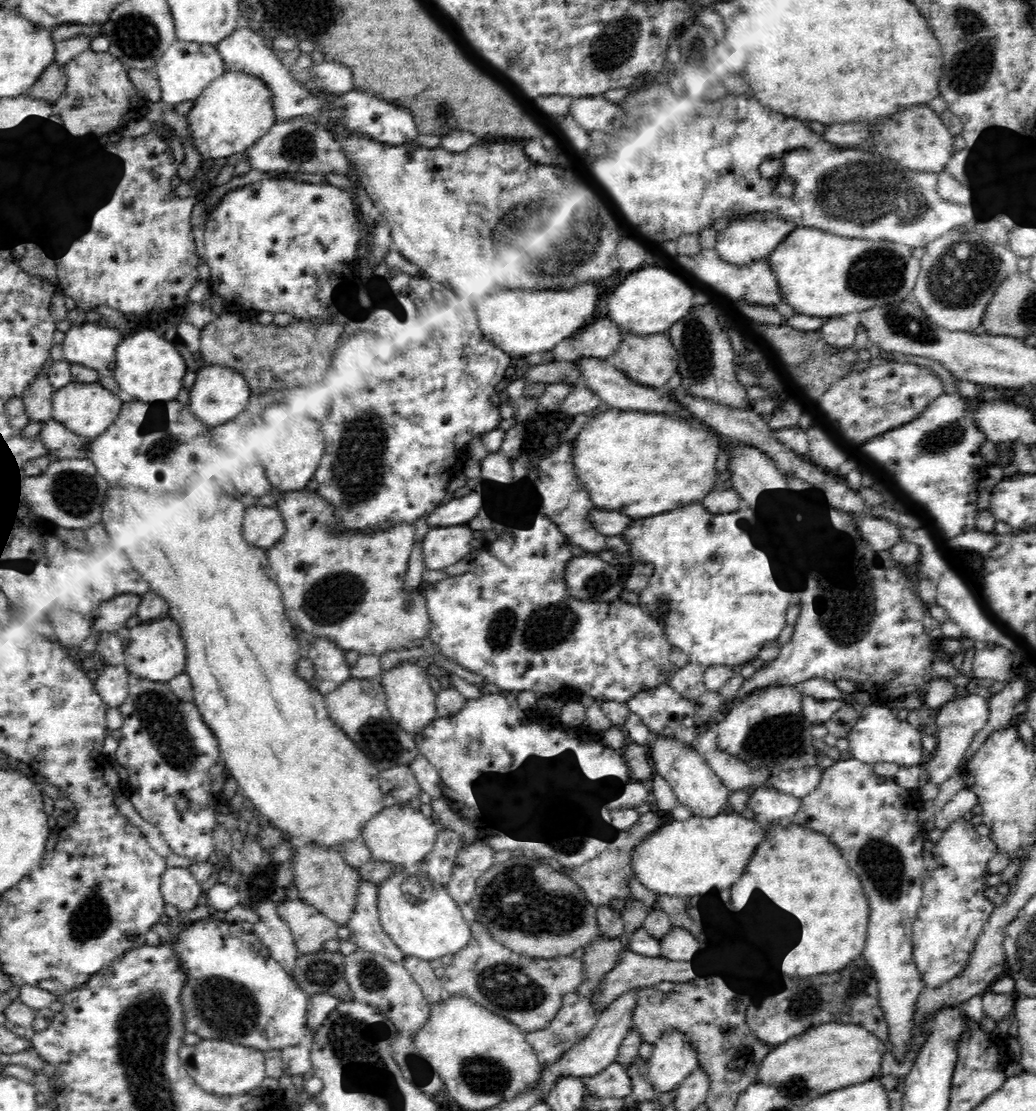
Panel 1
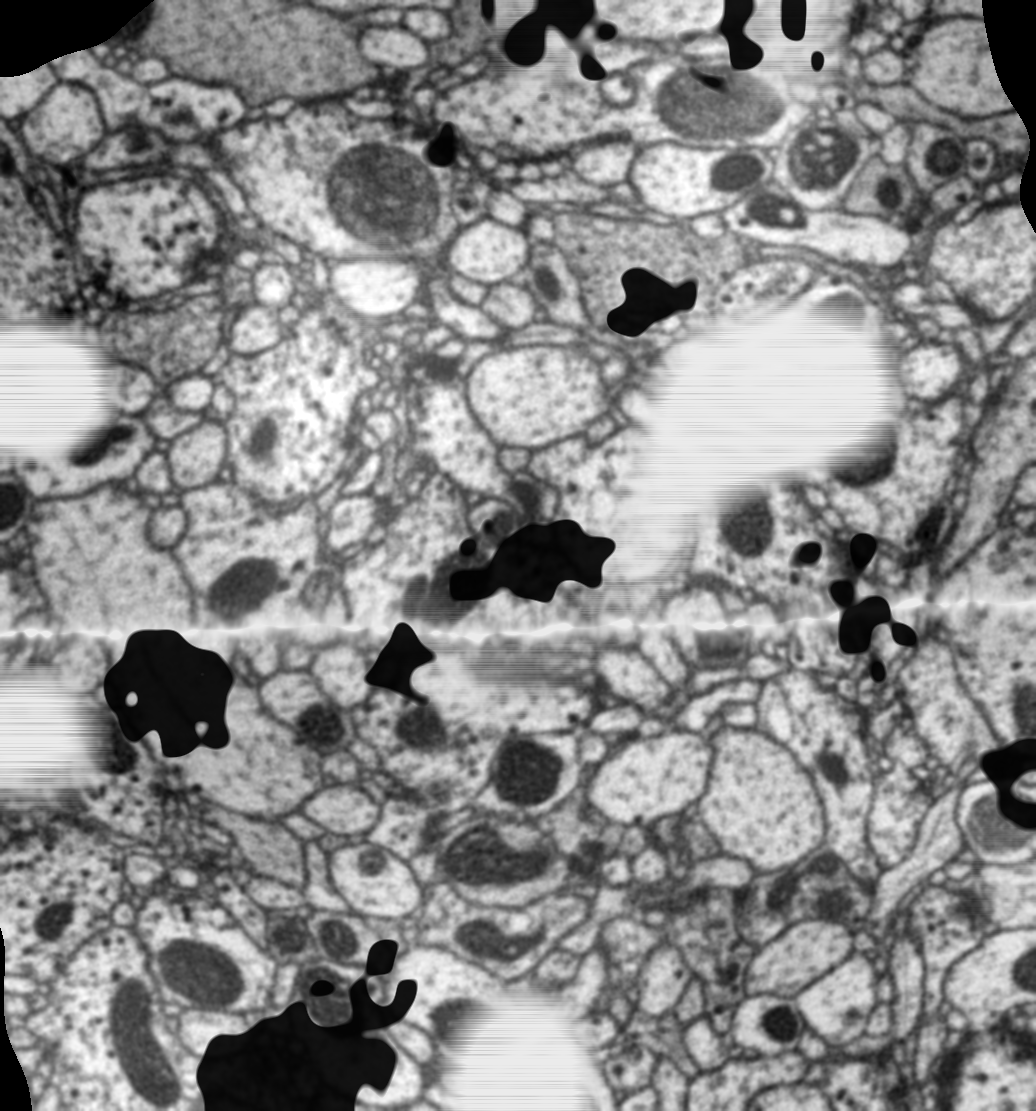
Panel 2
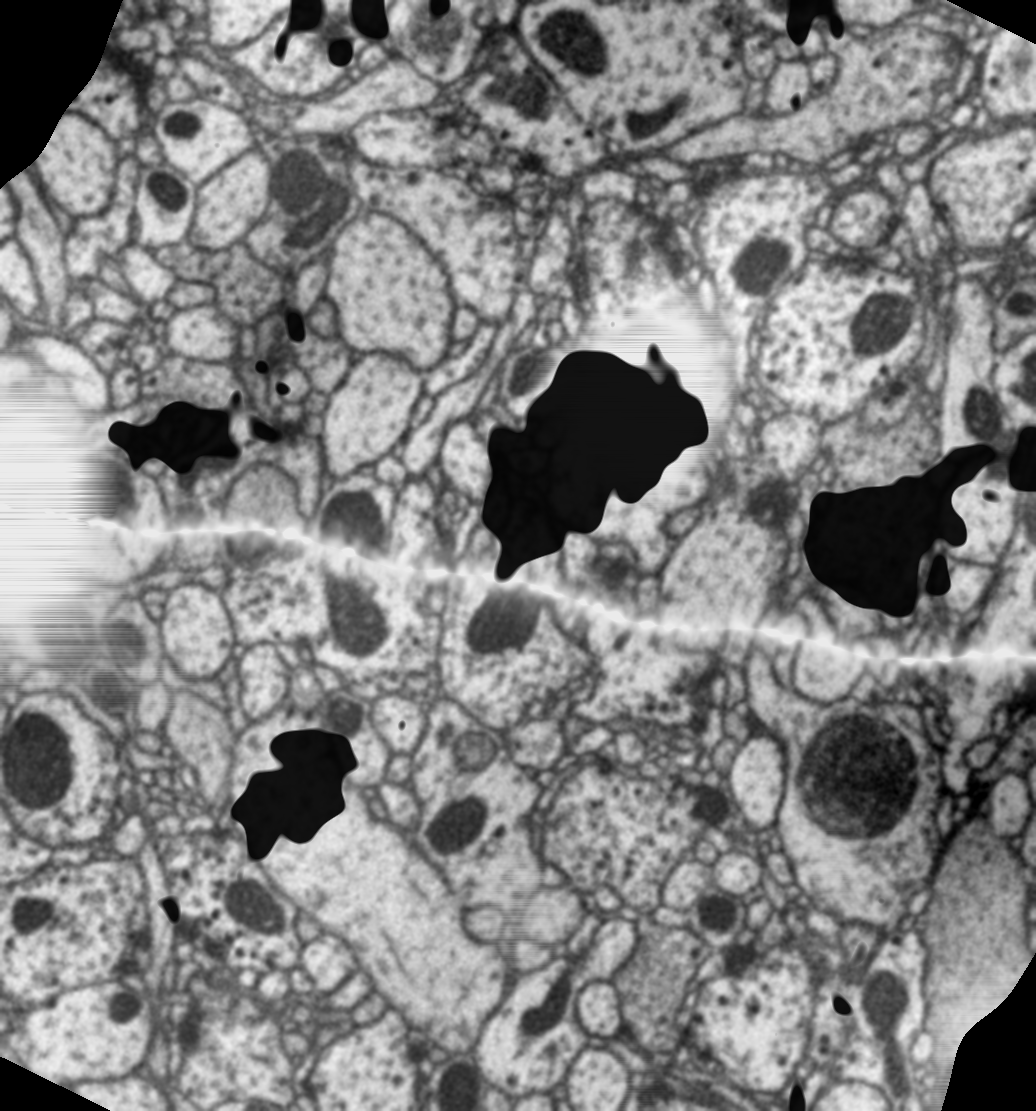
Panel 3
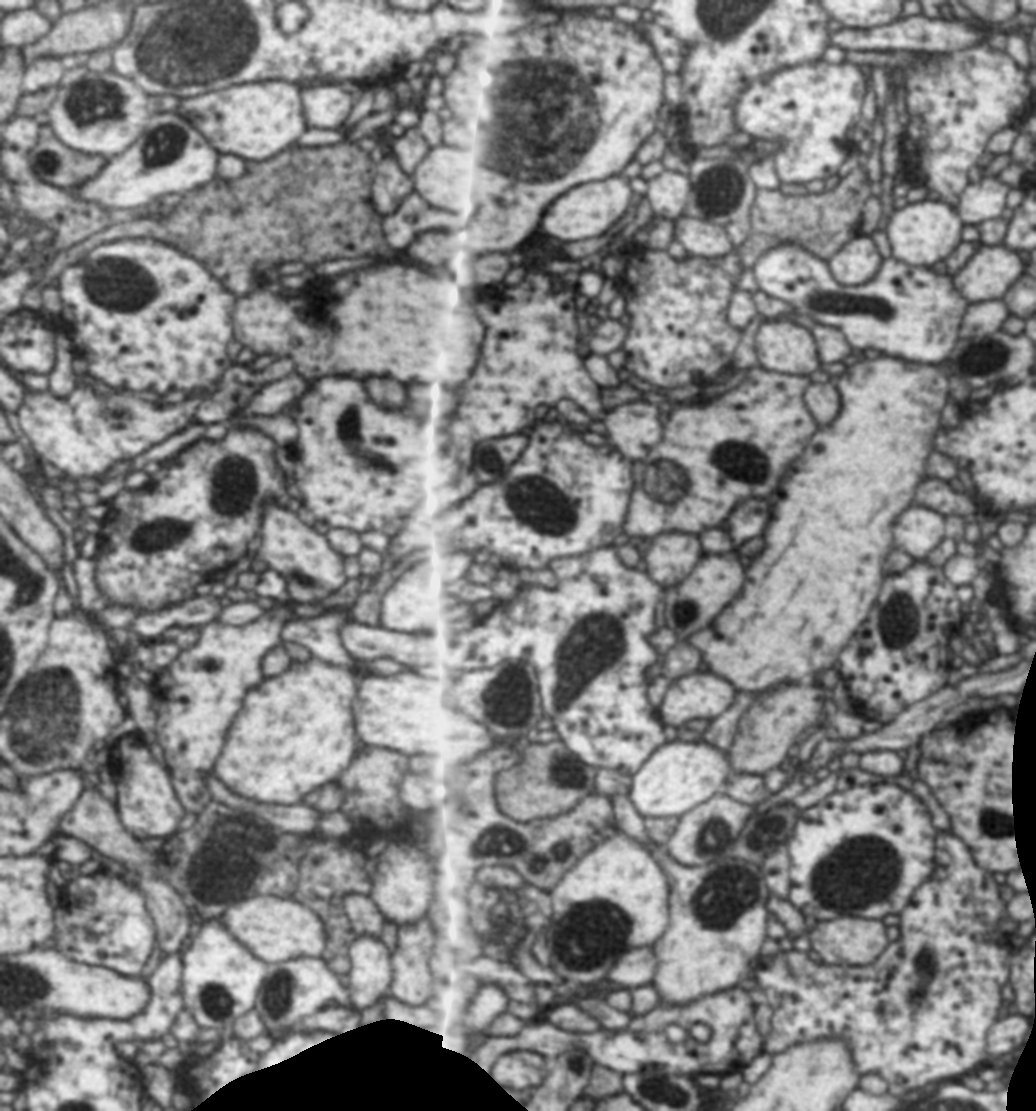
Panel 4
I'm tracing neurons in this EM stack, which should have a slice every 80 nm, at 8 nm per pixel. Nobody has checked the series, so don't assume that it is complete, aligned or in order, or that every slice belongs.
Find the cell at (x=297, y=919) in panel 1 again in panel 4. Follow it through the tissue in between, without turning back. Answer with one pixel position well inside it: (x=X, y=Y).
(x=748, y=789)

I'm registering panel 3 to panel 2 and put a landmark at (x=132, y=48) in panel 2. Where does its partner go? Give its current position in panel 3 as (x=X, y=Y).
(x=943, y=1066)

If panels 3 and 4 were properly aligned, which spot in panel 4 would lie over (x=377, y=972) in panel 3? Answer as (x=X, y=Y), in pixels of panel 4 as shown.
(x=907, y=479)

